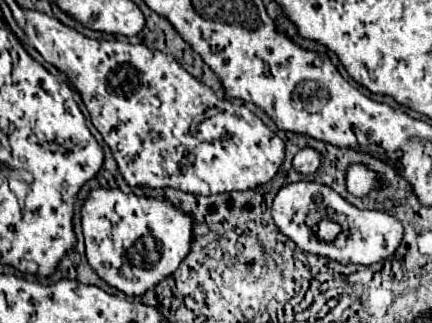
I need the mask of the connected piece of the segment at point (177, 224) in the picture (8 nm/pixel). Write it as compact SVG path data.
M97 189L97 191L91 191L91 195L87 197L81 211L81 221L83 221L83 235L85 235L89 265L107 285L131 297L143 295L145 291L153 289L159 281L169 277L189 253L193 219L181 213L179 209L175 209L167 199L125 195L121 189Z

